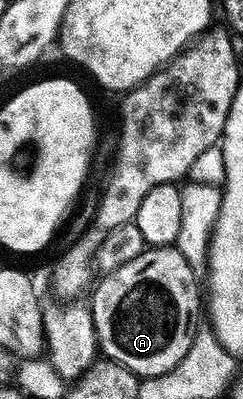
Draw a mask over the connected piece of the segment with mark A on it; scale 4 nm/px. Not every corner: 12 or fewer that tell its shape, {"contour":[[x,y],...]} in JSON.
{"contour":[[146,247],[91,290],[99,352],[143,379],[190,351],[197,270]]}

